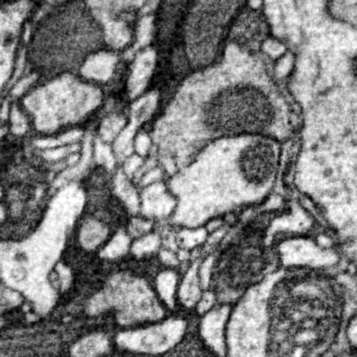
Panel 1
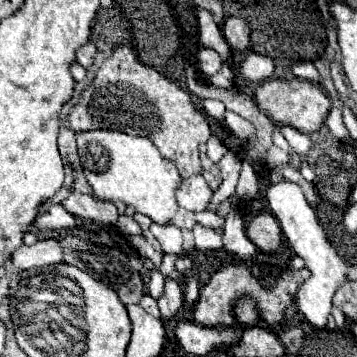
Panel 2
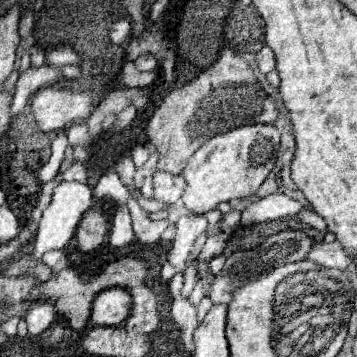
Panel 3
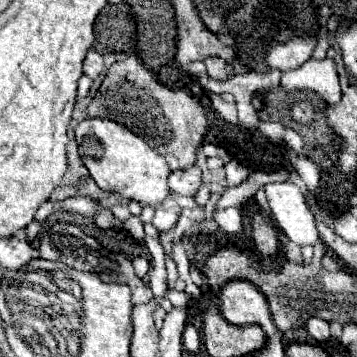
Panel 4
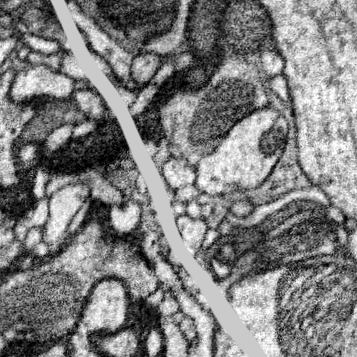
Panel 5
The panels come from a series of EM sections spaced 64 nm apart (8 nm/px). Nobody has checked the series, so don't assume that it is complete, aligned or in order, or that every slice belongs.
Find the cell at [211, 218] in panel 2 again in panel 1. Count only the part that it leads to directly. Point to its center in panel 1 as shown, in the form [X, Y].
[139, 226]

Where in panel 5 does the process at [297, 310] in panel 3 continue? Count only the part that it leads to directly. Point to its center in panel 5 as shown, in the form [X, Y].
[280, 319]

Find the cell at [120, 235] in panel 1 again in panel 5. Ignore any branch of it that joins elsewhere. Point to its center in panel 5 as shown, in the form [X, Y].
[124, 220]

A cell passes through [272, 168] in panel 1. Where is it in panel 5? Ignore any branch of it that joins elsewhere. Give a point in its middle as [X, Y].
[245, 158]

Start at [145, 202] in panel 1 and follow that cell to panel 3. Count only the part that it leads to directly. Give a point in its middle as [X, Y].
[169, 188]

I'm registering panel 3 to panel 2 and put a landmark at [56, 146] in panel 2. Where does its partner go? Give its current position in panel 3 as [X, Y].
[300, 146]

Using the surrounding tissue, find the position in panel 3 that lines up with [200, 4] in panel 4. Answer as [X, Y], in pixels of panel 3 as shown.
[156, 4]

